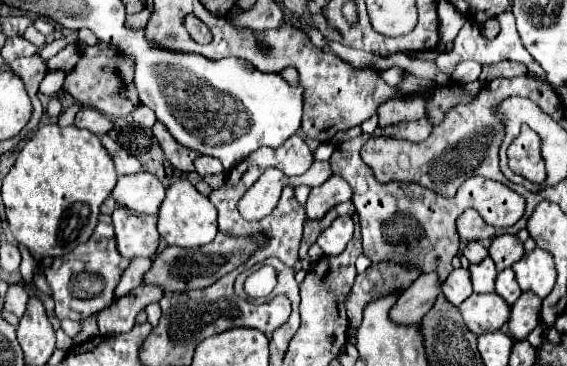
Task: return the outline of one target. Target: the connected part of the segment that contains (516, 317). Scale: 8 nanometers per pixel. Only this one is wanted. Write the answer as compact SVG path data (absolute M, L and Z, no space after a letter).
M523 292L517 304L511 306L509 318L509 332L515 340L525 340L533 328L541 322L541 298L533 292Z

